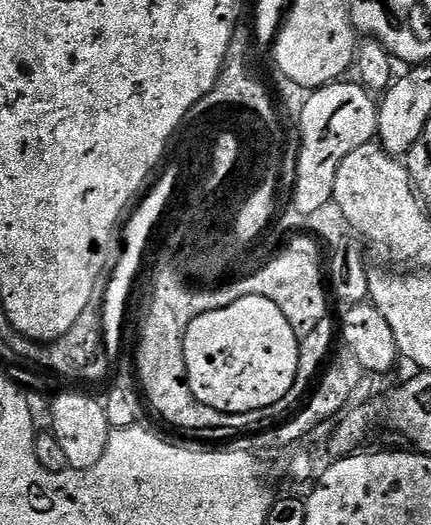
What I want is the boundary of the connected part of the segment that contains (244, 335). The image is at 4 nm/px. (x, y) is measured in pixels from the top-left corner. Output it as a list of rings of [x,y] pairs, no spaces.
[[[248,295],[223,309],[203,313],[189,322],[184,332],[185,364],[191,393],[203,405],[219,413],[243,413],[265,409],[290,392],[299,371],[300,343],[291,321],[283,317],[283,309],[267,297]]]

